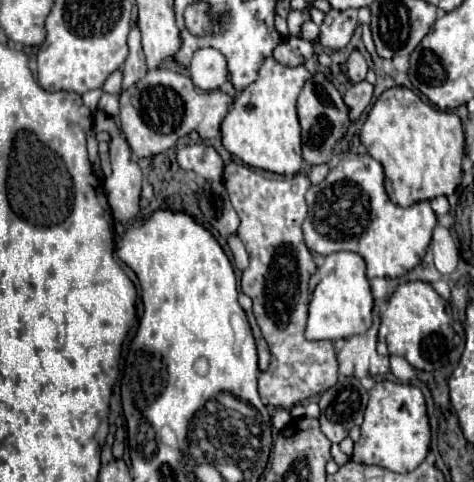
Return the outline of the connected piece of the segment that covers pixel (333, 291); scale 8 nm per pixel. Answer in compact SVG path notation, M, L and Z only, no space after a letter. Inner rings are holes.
M333 252L325 256L323 264L311 276L315 288L311 292L309 302L309 318L307 318L307 340L337 340L357 336L369 330L373 296L369 288L369 280L365 280L365 262L355 252Z

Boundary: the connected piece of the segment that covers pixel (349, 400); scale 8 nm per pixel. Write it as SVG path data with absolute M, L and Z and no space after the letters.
M339 376L339 382L319 396L321 432L335 444L349 436L349 430L363 424L369 392L355 376Z

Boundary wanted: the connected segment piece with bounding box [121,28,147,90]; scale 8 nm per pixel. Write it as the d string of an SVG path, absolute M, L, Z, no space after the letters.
M133 28L129 32L129 56L127 56L125 64L123 64L121 90L131 88L145 74L147 74L147 64L145 64L145 54L141 50L141 34L139 34L139 28Z

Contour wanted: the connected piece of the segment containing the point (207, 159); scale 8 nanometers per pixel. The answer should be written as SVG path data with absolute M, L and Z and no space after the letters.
M179 144L175 156L181 168L193 170L205 180L221 180L223 160L211 144Z

